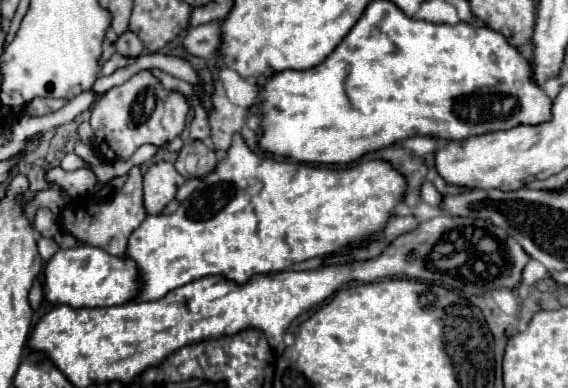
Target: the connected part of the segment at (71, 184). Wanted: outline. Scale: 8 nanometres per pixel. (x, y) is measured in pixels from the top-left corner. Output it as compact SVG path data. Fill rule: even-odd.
M56 167L56 169L48 171L46 177L52 185L66 189L72 197L82 197L88 193L94 193L96 185L98 185L98 177L88 167L82 167L76 171L64 171L64 169Z

